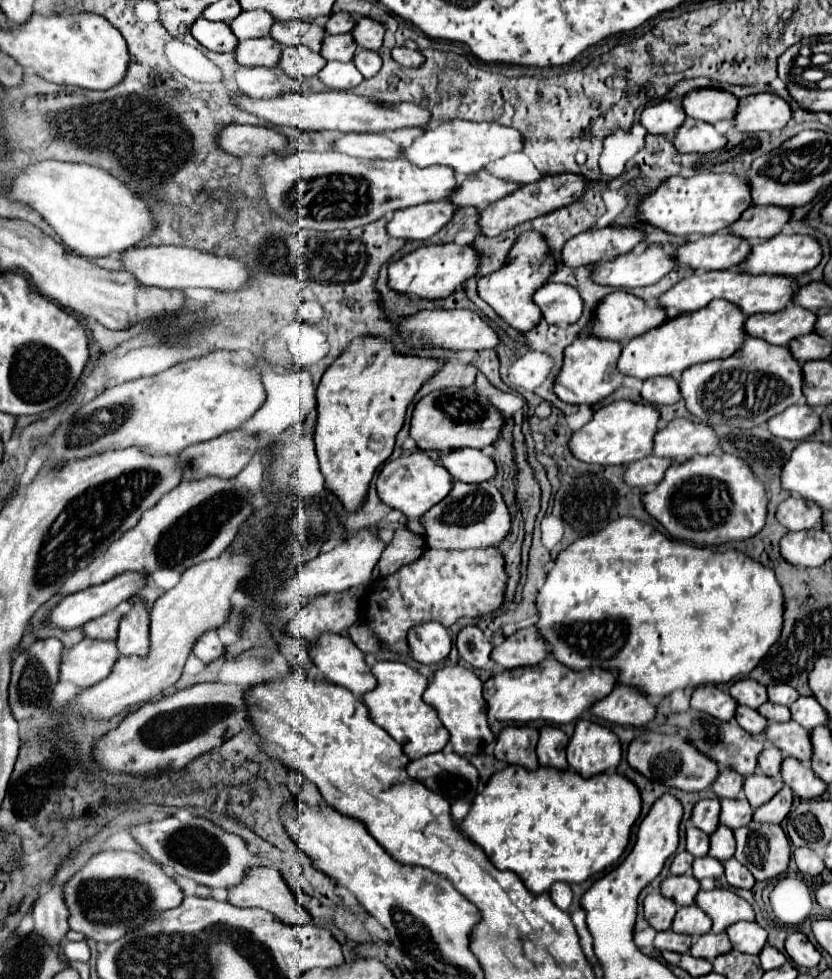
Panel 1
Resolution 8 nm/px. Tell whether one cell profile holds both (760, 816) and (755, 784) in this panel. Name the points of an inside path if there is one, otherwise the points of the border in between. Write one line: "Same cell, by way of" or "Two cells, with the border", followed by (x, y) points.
Two cells, with the border (755, 809), (765, 805), (773, 796), (776, 796), (777, 792), (784, 785)

